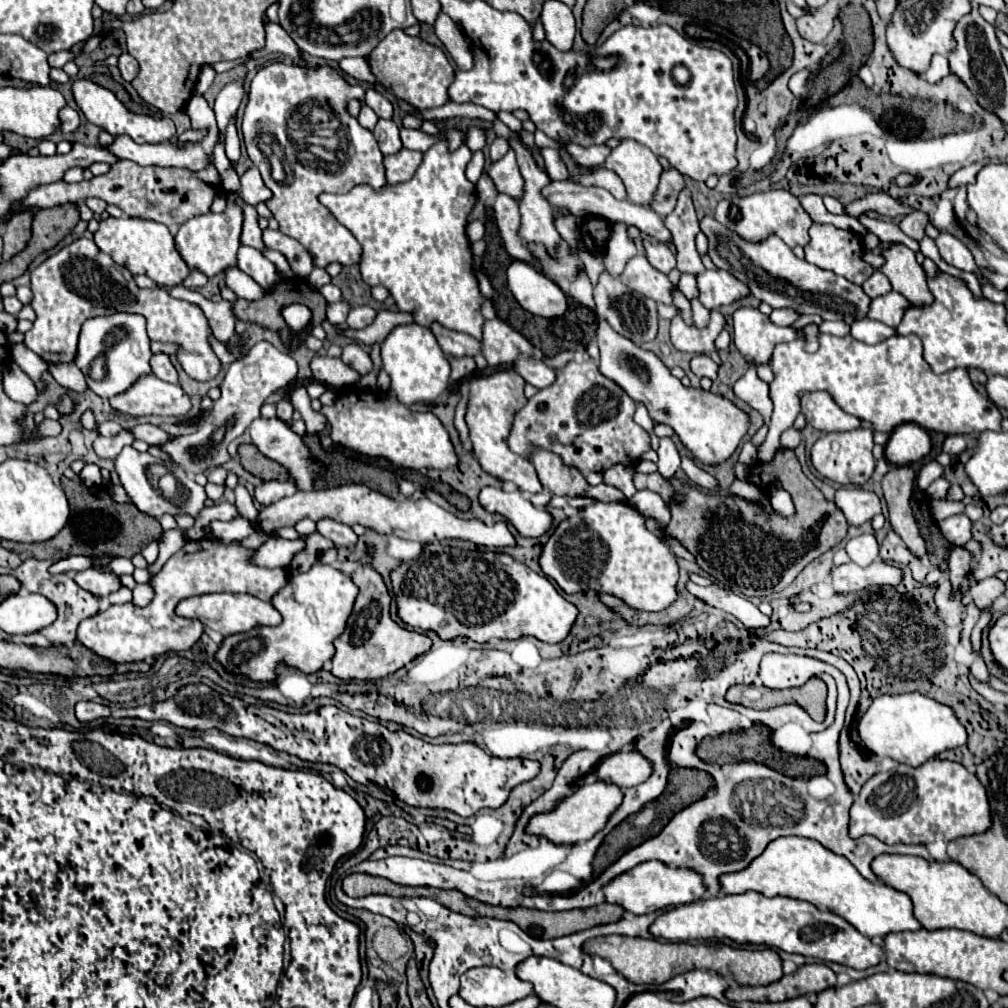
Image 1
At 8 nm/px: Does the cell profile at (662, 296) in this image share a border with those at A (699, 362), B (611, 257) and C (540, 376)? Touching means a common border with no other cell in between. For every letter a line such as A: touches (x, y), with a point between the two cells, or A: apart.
A: apart
B: touches (626, 263)
C: apart

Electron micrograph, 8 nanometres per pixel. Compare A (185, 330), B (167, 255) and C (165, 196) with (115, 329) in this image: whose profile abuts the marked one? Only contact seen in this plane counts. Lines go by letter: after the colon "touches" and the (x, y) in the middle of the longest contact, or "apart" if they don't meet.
A: touches (109, 314)
B: apart
C: apart

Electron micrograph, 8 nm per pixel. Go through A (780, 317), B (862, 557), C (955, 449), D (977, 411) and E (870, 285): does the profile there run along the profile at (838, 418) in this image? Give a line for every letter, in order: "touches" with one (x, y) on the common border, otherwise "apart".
A: apart
B: apart
C: apart
D: touches (831, 397)
E: apart

